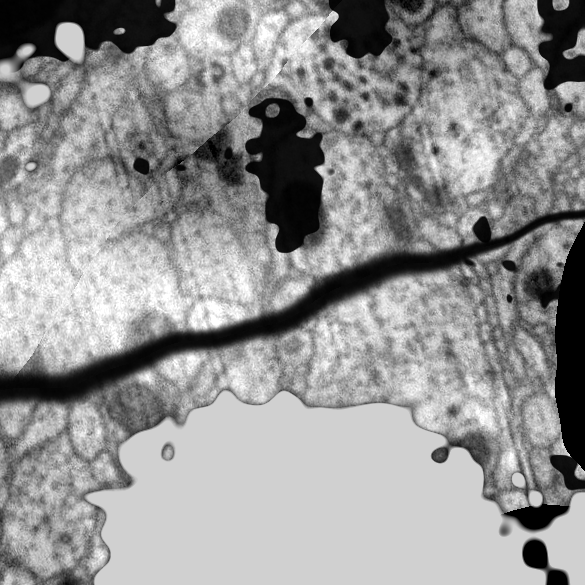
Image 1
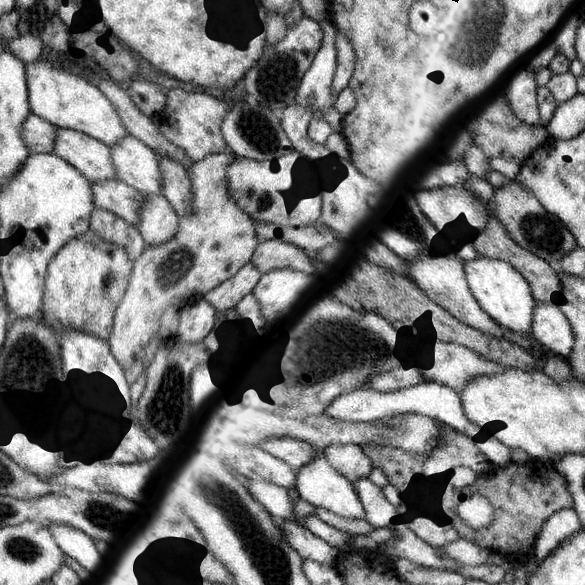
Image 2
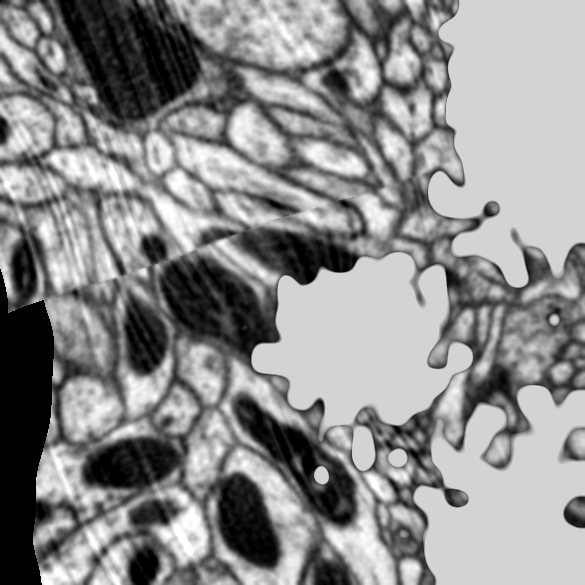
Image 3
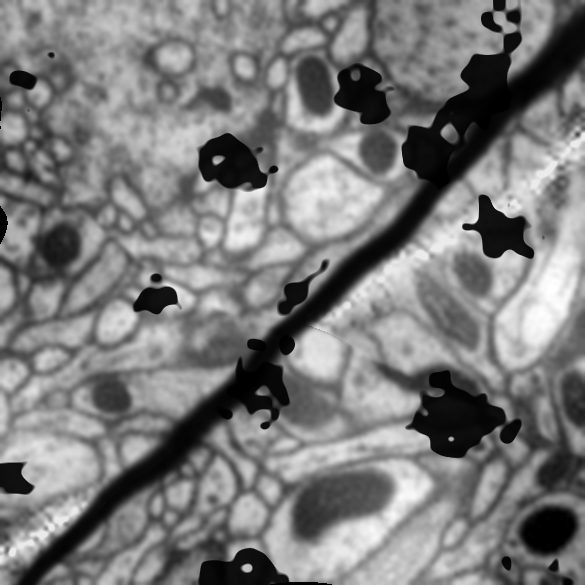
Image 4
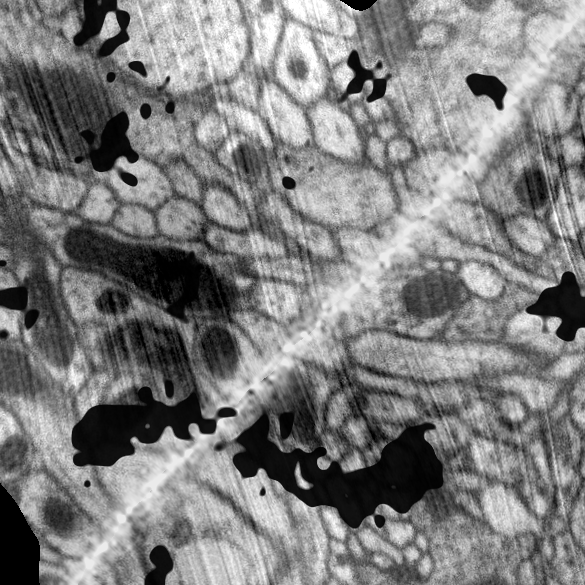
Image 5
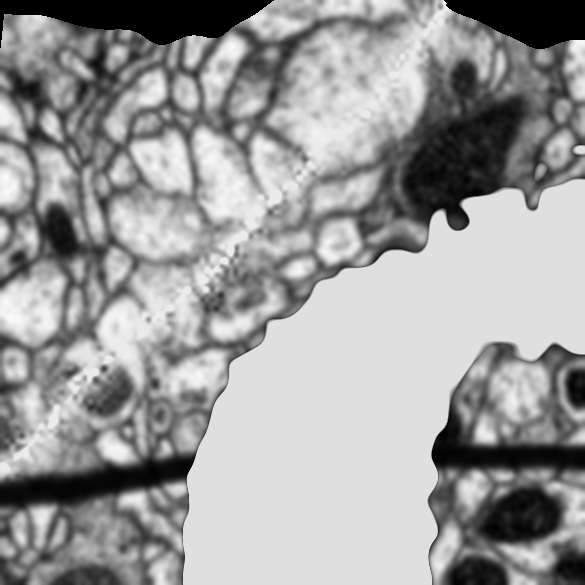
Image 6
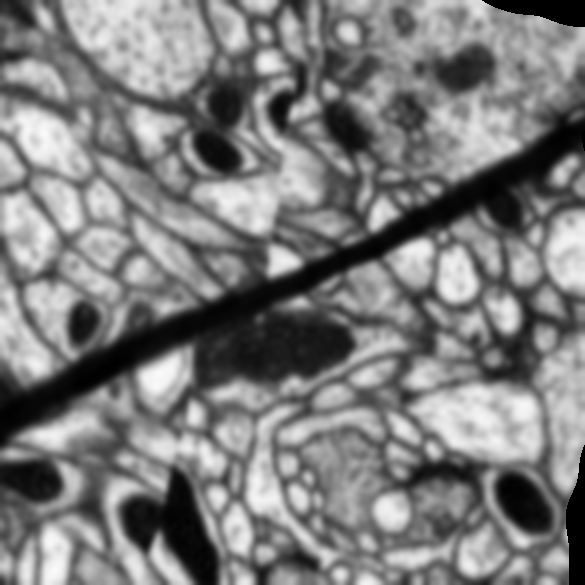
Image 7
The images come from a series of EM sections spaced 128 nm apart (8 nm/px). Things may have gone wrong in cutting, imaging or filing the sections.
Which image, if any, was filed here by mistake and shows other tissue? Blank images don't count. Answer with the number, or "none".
1

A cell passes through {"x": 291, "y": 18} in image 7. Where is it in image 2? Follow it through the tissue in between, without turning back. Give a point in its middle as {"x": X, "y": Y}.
{"x": 345, "y": 53}

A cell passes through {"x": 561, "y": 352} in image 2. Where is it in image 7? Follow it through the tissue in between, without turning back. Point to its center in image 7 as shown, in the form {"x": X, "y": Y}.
{"x": 506, "y": 315}

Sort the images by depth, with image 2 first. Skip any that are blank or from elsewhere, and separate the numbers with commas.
2, 7, 4, 5, 3, 6

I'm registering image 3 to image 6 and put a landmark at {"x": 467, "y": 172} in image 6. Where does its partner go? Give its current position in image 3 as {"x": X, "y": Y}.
{"x": 136, "y": 72}

